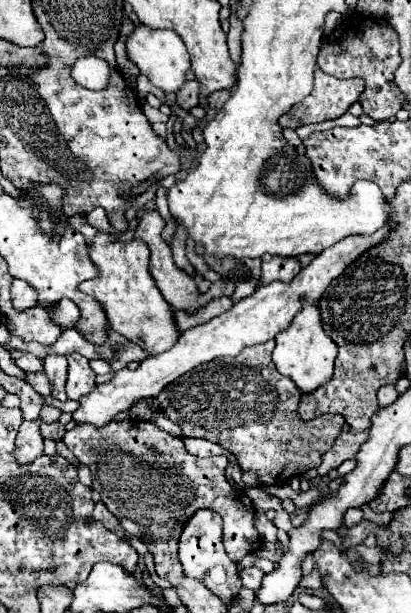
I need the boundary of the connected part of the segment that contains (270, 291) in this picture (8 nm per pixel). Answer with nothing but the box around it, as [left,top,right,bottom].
[72,223,392,429]

